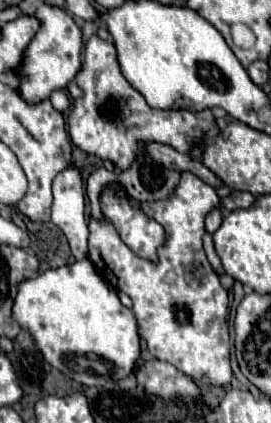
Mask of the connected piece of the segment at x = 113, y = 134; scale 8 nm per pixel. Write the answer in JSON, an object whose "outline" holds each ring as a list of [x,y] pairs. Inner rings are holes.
{"outline":[[[93,35],[85,43],[81,69],[75,81],[83,89],[83,97],[73,101],[67,115],[71,141],[85,153],[109,159],[121,169],[127,169],[133,163],[133,159],[141,153],[141,141],[157,141],[171,145],[179,153],[189,153],[189,149],[201,139],[211,141],[219,135],[217,123],[209,109],[203,111],[151,109],[145,103],[143,95],[135,91],[121,75],[115,45],[111,41],[99,39],[97,35]]]}

